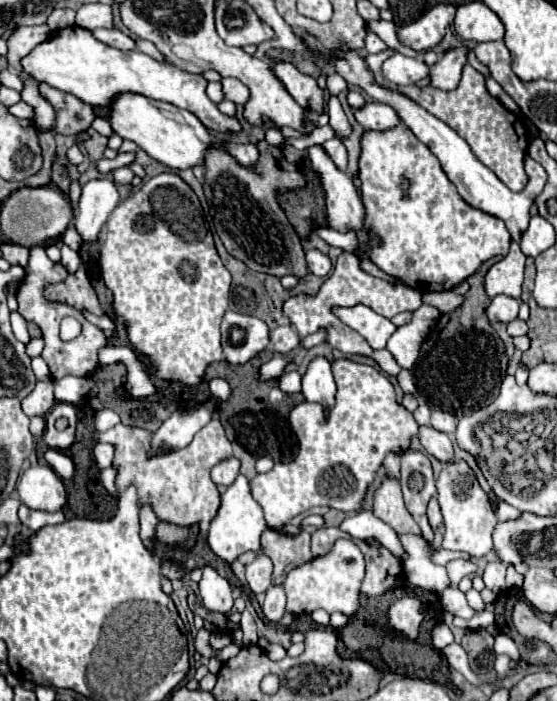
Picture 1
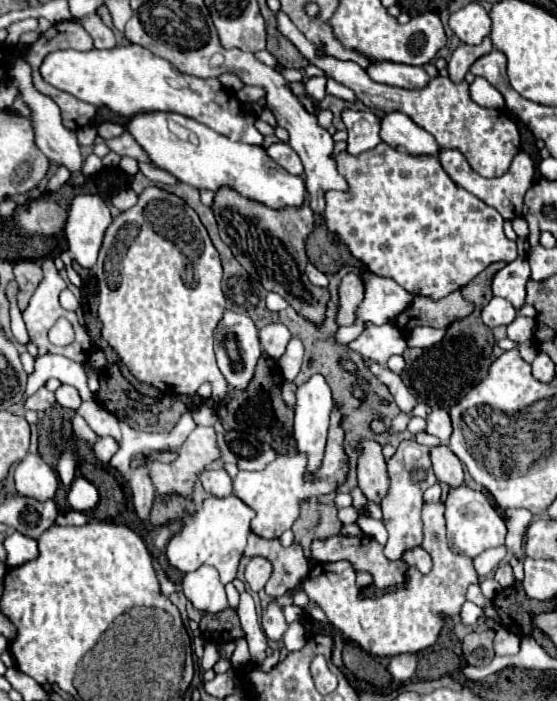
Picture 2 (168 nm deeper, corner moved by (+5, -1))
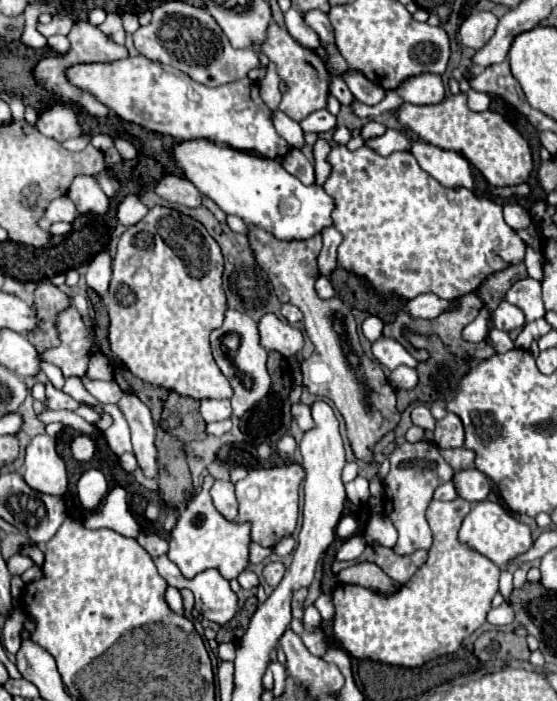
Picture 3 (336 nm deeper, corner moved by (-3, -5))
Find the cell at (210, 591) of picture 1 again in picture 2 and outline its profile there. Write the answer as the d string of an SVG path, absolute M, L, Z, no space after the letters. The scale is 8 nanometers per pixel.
M200 566L198 570L184 574L182 592L192 606L204 614L216 614L228 608L224 584L212 566Z

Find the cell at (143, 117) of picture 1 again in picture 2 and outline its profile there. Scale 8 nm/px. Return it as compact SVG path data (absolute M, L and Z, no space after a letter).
M152 112L148 116L136 116L136 120L130 120L128 132L148 152L158 168L170 172L180 182L190 184L198 190L204 188L218 192L220 188L232 188L240 196L264 204L272 210L282 210L288 206L300 208L304 204L306 184L302 176L286 172L266 154L264 148L232 142L192 118L180 114Z

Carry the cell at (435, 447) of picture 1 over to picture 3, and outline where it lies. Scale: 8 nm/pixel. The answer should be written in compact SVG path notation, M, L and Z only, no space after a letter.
M466 468L466 470L456 470L454 478L452 478L456 492L460 498L468 500L468 502L480 502L486 500L488 492L490 492L490 482L488 478L476 470L476 468Z

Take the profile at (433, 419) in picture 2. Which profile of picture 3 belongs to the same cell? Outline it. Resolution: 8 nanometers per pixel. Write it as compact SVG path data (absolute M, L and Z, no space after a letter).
M448 412L442 420L436 422L436 430L434 430L434 442L442 448L460 448L464 444L464 428L462 428L462 420Z

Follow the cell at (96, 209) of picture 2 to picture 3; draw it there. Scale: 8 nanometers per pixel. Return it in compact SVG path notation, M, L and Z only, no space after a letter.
M104 248L104 252L100 252L100 256L96 256L96 260L92 260L92 264L86 264L86 282L100 296L104 296L108 290L108 282L110 282L110 274L112 274L110 264L112 264L112 258L110 258L108 248Z

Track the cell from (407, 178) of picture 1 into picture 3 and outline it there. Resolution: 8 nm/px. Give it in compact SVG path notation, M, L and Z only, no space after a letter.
M334 146L332 152L328 154L328 162L332 166L332 174L324 184L324 190L328 192L328 196L332 196L336 208L332 212L332 220L334 226L340 230L342 234L342 244L338 246L338 264L358 276L364 276L372 282L372 286L382 292L382 294L398 294L400 298L414 298L418 294L436 294L442 300L456 300L464 294L474 292L484 278L488 278L494 272L500 272L512 264L520 264L524 262L524 252L526 246L522 242L522 238L504 222L504 214L502 214L502 206L490 198L478 198L474 192L468 192L466 188L444 188L438 180L432 180L432 176L428 176L428 172L424 172L418 164L416 158L410 152L392 152L390 156L378 156L376 152L368 150L366 146L350 152L346 146Z

